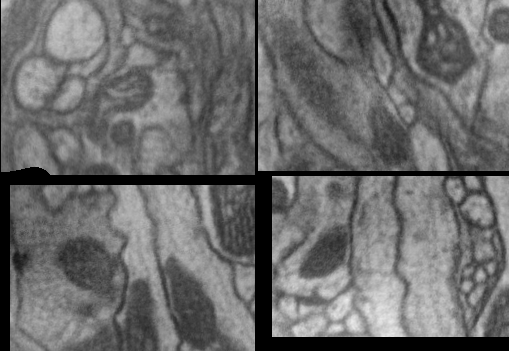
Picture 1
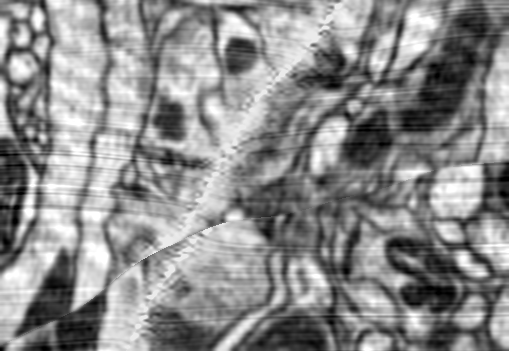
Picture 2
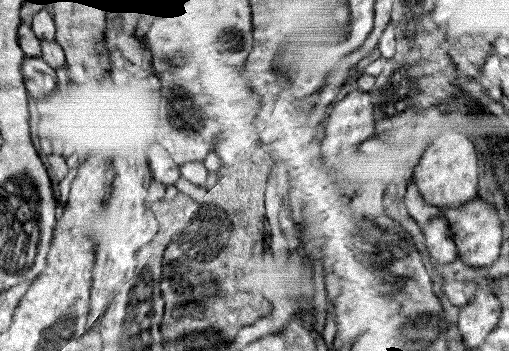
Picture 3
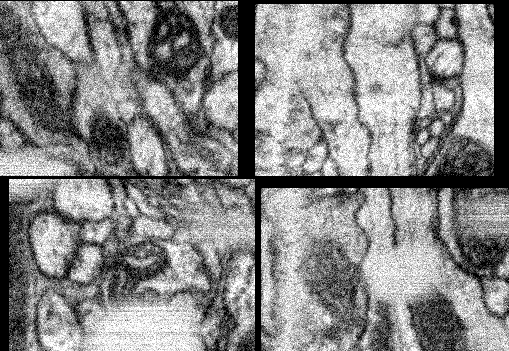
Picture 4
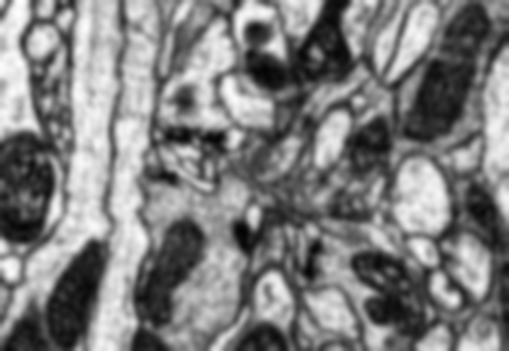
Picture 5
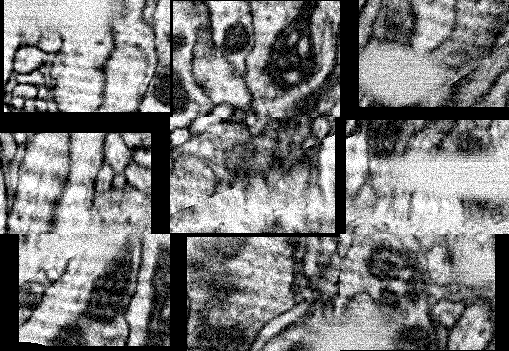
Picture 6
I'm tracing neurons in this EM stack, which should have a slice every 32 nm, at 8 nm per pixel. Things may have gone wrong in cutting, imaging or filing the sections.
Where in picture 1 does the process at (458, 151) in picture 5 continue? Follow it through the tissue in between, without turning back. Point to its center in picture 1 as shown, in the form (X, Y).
(289, 133)

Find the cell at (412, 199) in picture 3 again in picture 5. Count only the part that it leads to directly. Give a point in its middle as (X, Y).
(427, 253)

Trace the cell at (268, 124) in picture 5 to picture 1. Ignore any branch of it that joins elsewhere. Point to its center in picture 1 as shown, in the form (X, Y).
(506, 89)

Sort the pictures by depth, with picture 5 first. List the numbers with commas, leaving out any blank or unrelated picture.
5, 2, 4, 1, 6, 3

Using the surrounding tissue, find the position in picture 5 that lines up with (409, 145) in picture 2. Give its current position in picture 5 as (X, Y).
(412, 150)

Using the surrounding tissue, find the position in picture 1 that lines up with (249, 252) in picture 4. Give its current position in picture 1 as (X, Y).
(237, 80)

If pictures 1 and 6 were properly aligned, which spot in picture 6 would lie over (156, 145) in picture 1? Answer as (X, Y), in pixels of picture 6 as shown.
(357, 306)

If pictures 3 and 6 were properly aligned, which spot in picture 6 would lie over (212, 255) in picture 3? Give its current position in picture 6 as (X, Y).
(233, 251)

